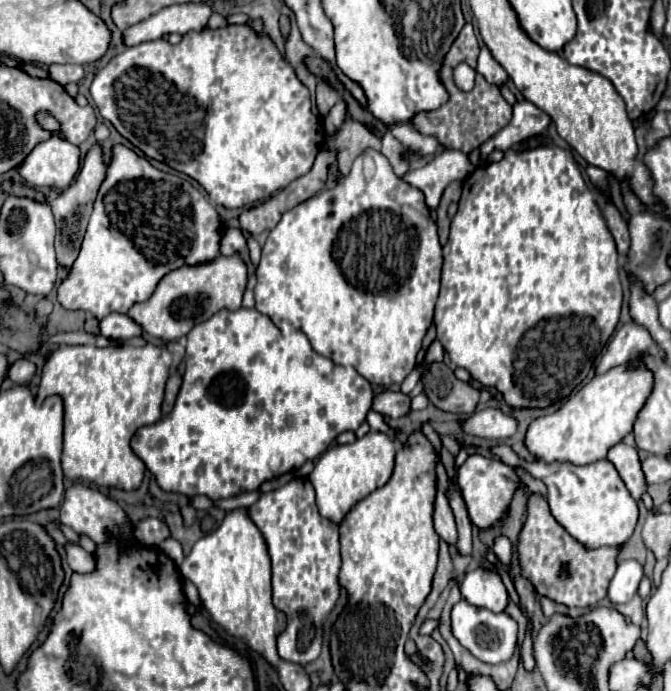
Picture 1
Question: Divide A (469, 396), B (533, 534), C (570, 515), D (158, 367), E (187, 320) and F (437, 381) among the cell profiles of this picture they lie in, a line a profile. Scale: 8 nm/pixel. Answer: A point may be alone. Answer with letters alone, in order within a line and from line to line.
A F
B
C
D
E

